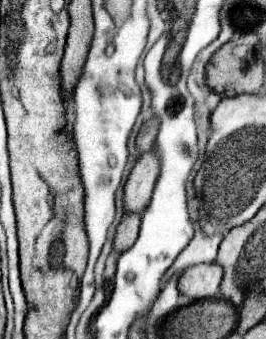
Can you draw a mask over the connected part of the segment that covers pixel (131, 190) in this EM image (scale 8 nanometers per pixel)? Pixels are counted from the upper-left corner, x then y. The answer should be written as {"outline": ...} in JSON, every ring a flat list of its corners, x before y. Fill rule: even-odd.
{"outline":[[153,151,143,153,137,159,137,163,123,187,125,213,143,213,145,211,145,207,151,201,153,185,157,181,157,165,159,165,159,161]]}

